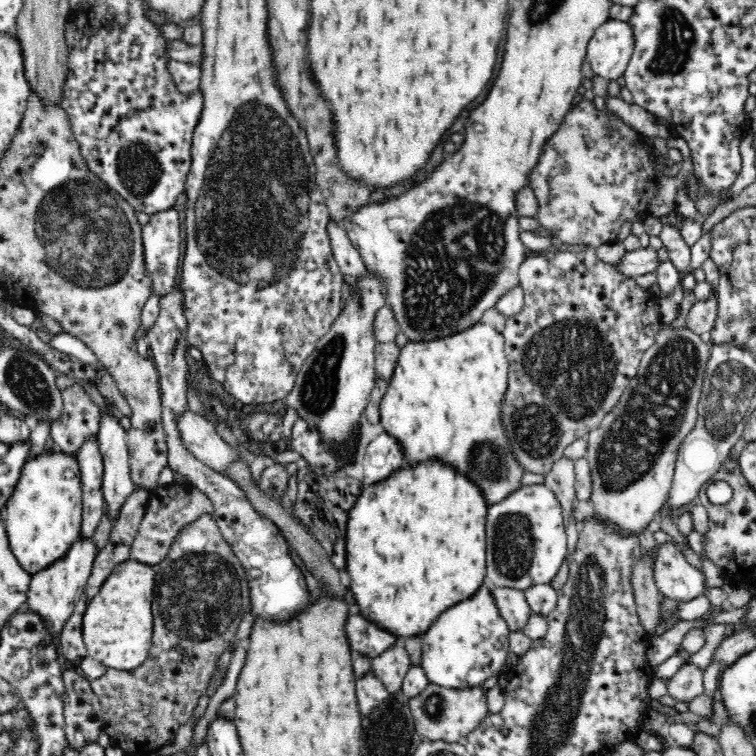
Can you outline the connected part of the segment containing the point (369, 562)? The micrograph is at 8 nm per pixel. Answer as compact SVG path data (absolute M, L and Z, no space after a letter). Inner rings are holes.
M426 460L414 466L405 465L395 470L390 476L366 485L361 490L358 500L350 510L346 532L346 570L350 574L351 583L348 592L356 599L357 611L362 613L366 619L386 627L388 631L398 635L403 640L406 636L420 634L421 636L429 629L430 623L443 611L450 608L461 600L466 600L474 594L482 584L484 576L487 574L486 564L486 520L488 514L488 501L484 491L480 489L478 483L472 481L468 475L460 472L454 466L445 464L442 460Z

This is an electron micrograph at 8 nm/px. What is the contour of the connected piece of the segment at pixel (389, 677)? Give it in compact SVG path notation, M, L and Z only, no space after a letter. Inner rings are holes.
M402 642L389 646L383 653L372 659L371 670L383 681L390 694L402 688L404 676L412 662Z

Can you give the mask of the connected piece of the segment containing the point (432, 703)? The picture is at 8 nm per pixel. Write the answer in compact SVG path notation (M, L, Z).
M429 682L418 696L409 698L409 706L416 731L421 735L422 740L465 742L468 732L478 727L488 716L486 701L487 689L484 688L484 684L458 689Z

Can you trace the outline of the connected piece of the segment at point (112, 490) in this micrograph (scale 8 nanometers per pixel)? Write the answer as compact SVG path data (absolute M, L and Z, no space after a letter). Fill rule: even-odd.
M105 398L105 406L99 407L99 423L97 428L98 447L103 456L104 474L102 491L104 491L105 506L109 505L114 521L117 519L124 499L133 493L135 483L131 477L130 453L127 441L127 430L120 423L121 412L118 411L112 400Z

